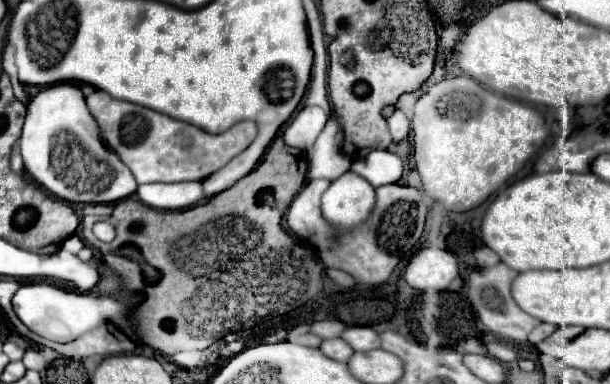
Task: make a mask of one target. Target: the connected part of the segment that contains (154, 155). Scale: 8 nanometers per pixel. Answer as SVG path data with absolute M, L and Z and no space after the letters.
M95 90L87 96L87 108L99 124L101 138L133 172L137 184L205 180L209 174L223 168L231 158L241 154L257 134L257 124L253 122L239 122L223 134L209 134L197 126L155 110L115 100L103 90Z

